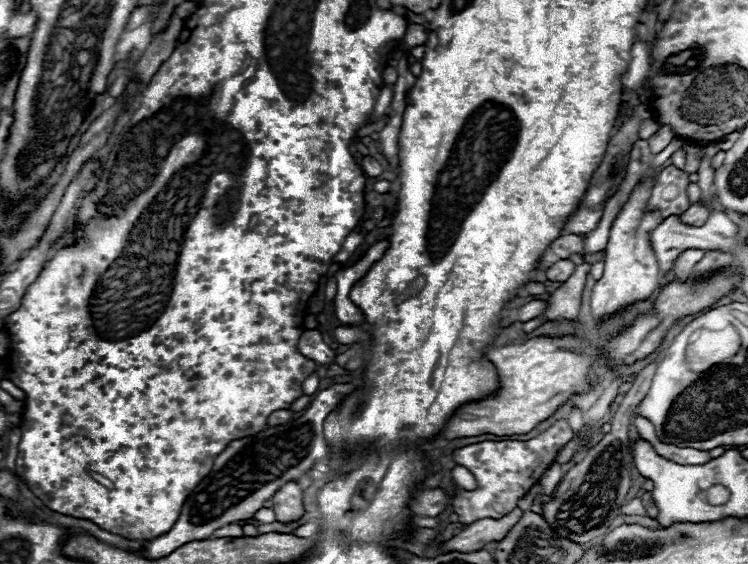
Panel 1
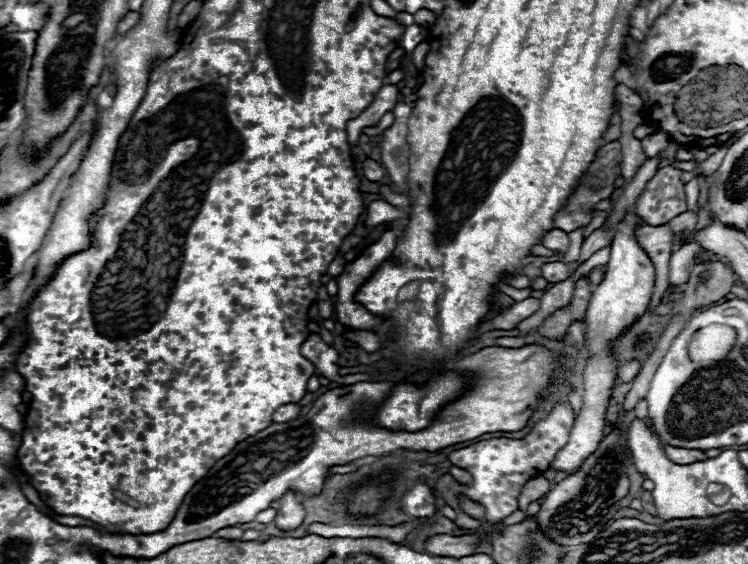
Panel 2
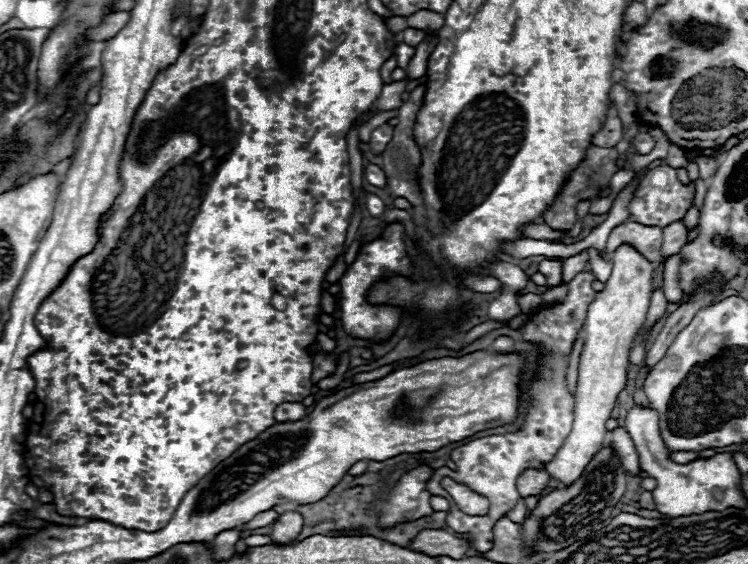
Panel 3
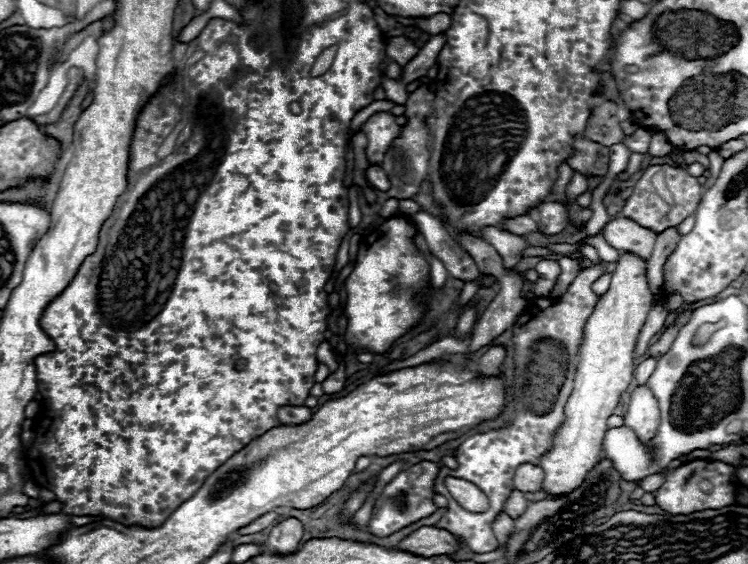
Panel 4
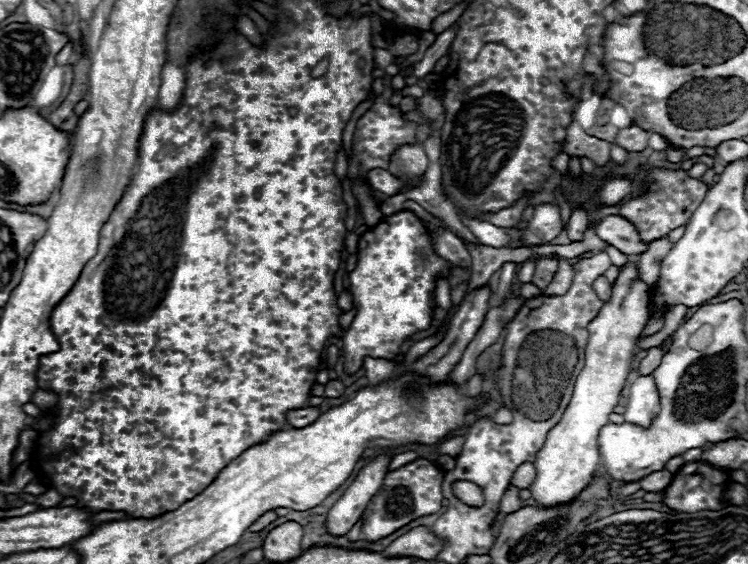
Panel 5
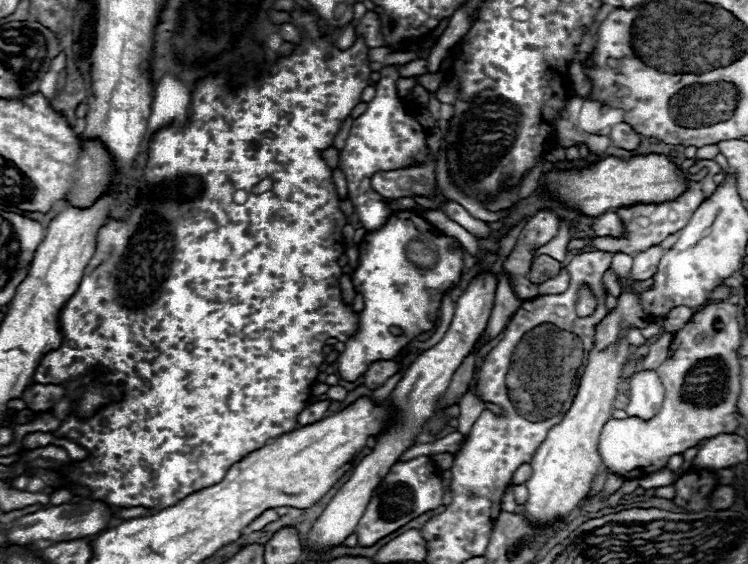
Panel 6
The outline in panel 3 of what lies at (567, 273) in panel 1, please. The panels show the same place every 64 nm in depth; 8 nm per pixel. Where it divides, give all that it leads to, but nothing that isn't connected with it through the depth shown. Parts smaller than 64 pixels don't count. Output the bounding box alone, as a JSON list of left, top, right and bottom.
[538,260,562,288]

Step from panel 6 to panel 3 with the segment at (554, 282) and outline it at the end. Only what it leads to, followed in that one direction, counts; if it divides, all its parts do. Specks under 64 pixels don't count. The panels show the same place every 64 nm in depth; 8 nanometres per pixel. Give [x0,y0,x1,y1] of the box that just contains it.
[562,250,588,282]

